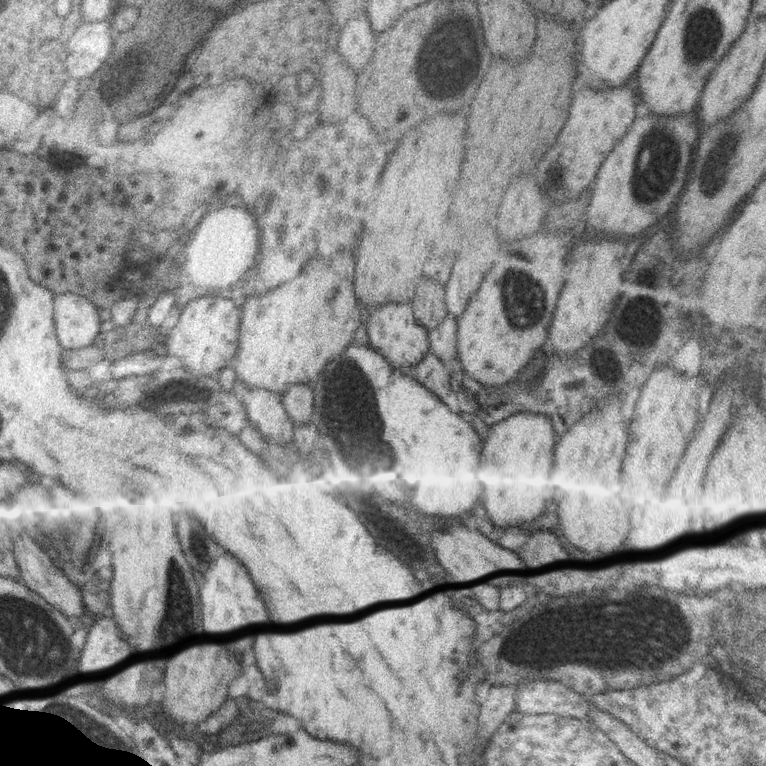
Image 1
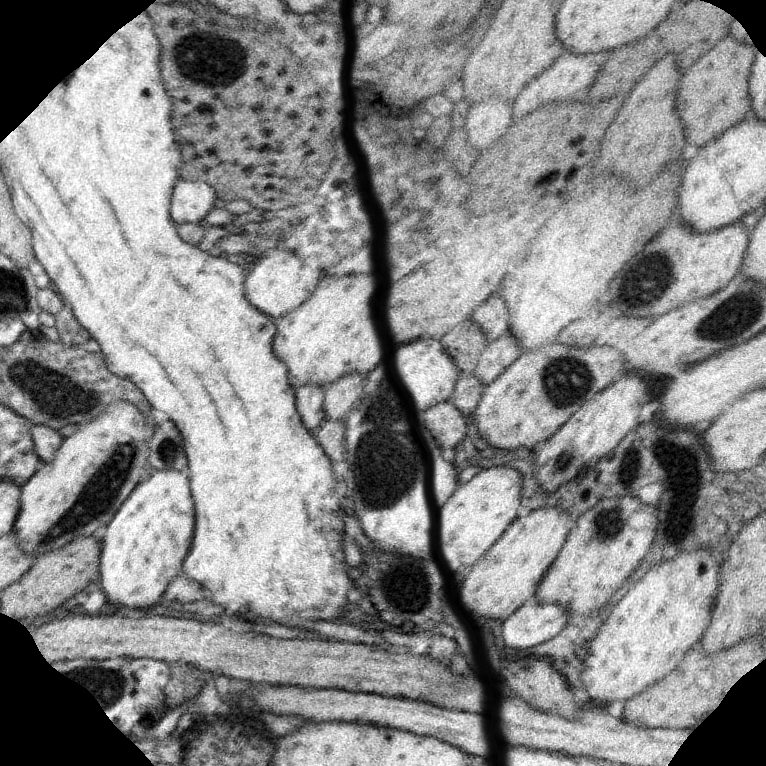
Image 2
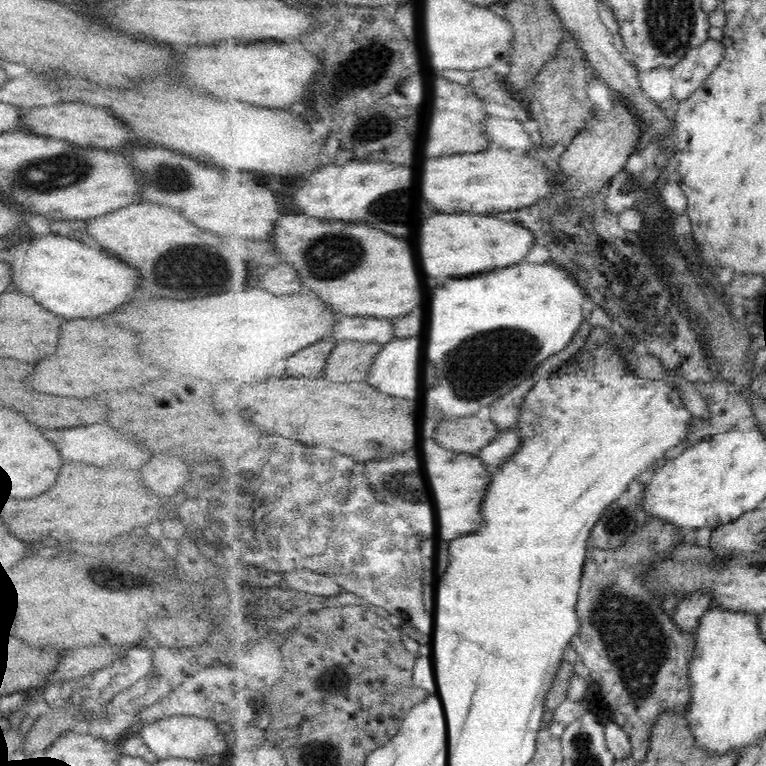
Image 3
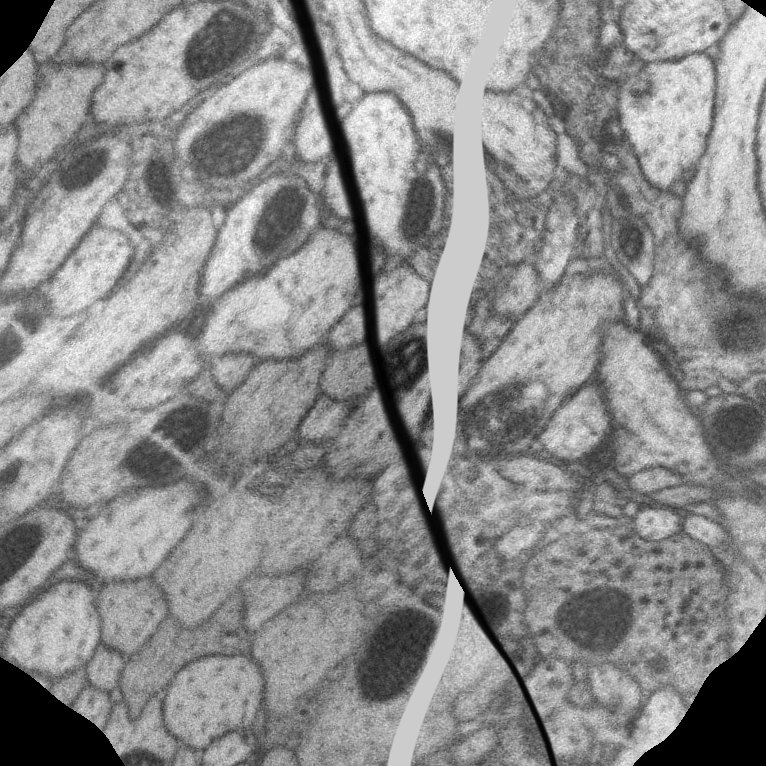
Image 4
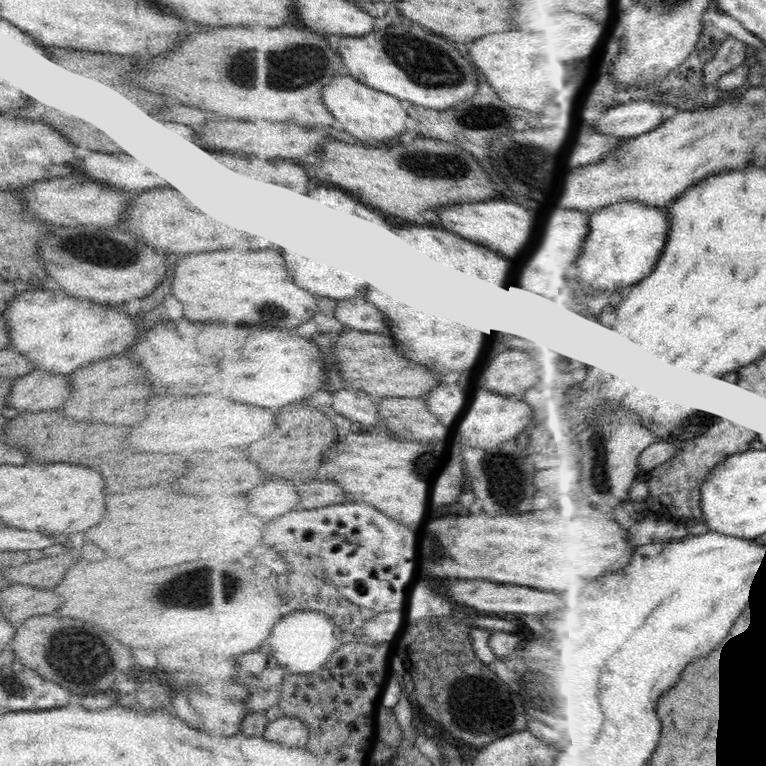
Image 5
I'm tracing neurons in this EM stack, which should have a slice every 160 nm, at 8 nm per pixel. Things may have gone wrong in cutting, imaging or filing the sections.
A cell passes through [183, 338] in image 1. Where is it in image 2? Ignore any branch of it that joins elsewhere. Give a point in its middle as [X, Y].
[278, 285]

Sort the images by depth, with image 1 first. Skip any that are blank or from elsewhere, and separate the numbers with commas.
1, 2, 3, 4, 5

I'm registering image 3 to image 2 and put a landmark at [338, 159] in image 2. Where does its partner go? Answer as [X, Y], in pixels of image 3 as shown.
[309, 614]

